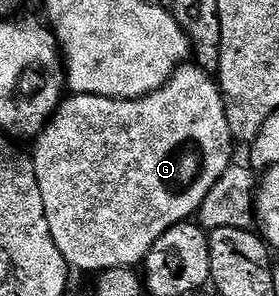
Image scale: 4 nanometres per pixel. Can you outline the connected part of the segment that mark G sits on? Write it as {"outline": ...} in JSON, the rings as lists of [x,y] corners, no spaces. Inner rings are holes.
{"outline":[[[186,62],[176,68],[173,76],[159,90],[142,96],[139,100],[116,100],[102,96],[79,96],[69,94],[57,107],[57,112],[49,119],[45,129],[35,138],[37,144],[31,148],[35,178],[39,182],[39,194],[43,194],[43,210],[47,210],[47,226],[51,226],[51,238],[55,238],[55,246],[59,246],[59,254],[69,263],[70,269],[81,272],[100,274],[112,268],[136,269],[148,256],[149,251],[171,230],[176,224],[186,223],[190,218],[196,217],[203,206],[203,198],[211,194],[211,186],[223,178],[223,174],[234,163],[233,148],[235,141],[231,130],[227,126],[225,113],[225,98],[221,95],[220,87],[210,73],[198,68],[196,63]]]}

